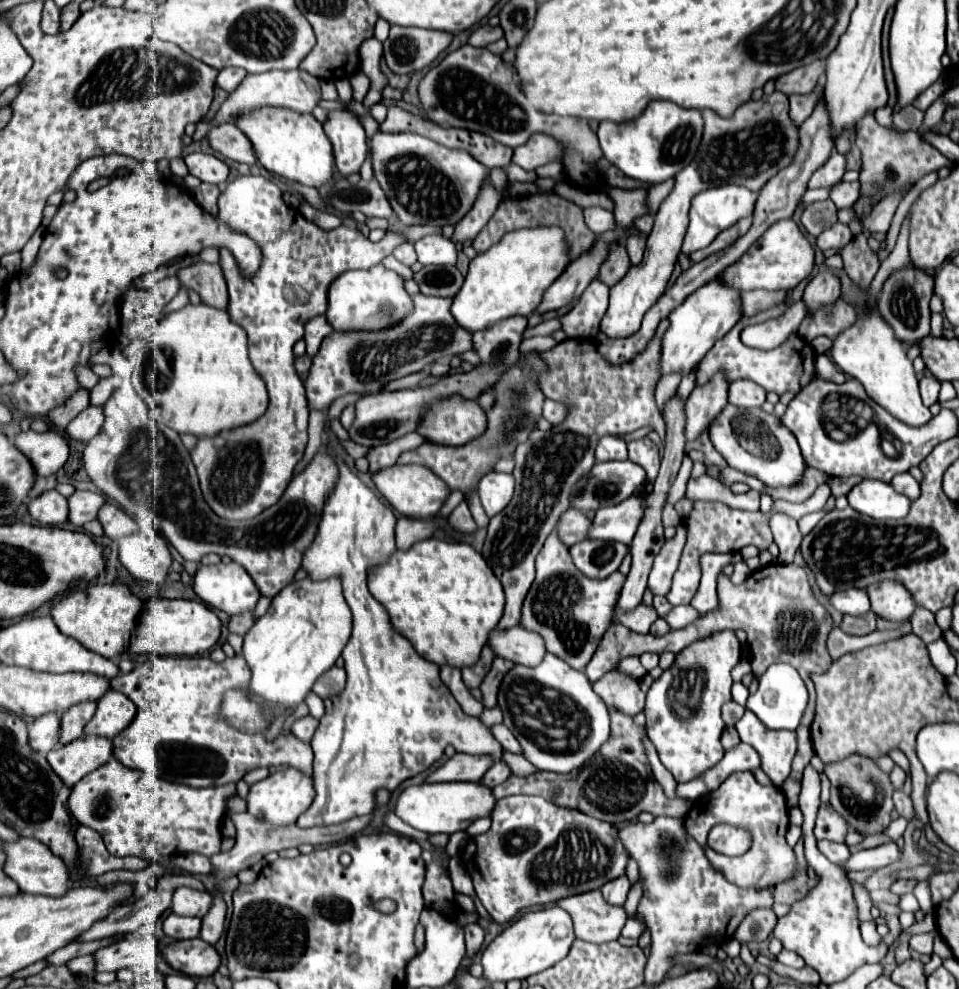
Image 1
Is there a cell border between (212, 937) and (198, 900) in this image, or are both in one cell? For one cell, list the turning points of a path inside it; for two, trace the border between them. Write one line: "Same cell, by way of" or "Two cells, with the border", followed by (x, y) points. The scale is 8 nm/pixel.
Two cells, with the border (201, 918), (203, 918), (211, 910), (214, 894)

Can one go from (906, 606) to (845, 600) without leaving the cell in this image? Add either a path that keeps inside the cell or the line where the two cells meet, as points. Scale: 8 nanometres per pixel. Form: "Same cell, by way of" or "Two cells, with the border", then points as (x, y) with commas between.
Two cells, with the border (866, 588), (870, 599), (871, 611)

